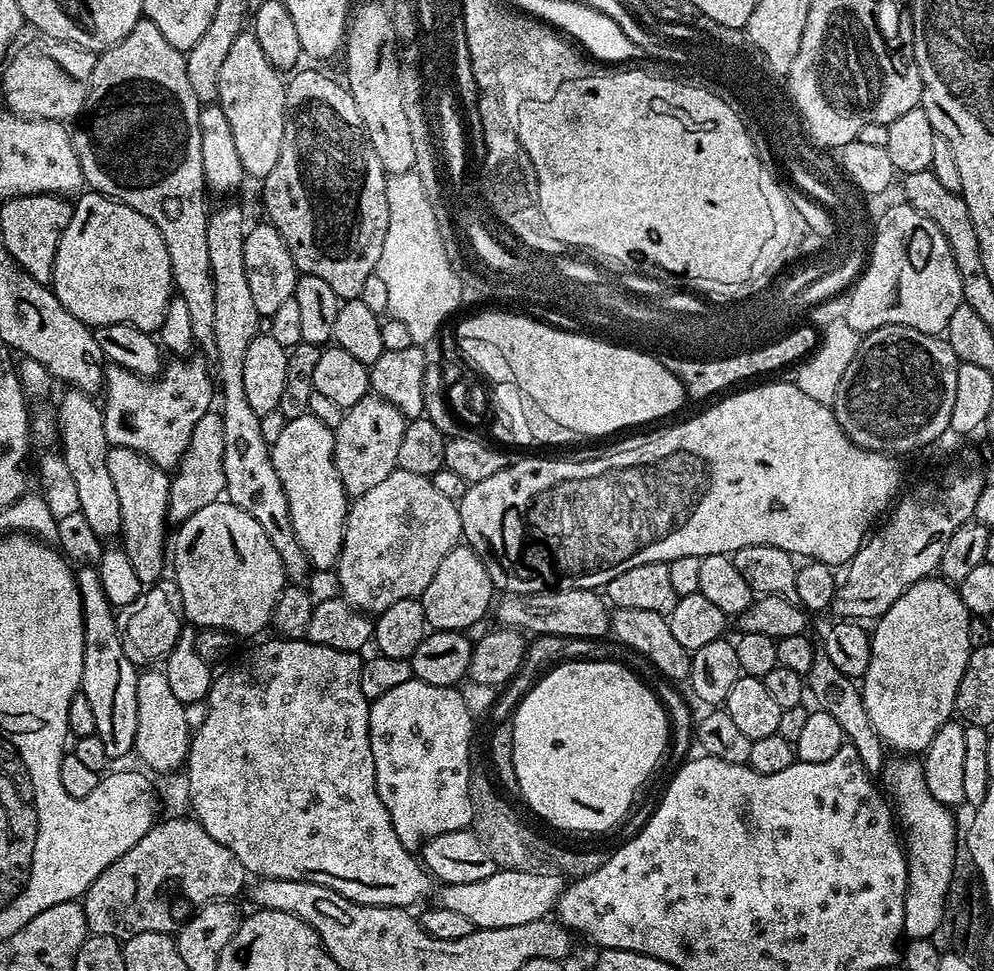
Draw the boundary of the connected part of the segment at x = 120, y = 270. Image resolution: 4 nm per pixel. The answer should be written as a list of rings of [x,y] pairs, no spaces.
[[[88,190],[80,198],[80,201],[72,204],[72,217],[54,254],[54,274],[50,285],[53,294],[83,324],[132,324],[143,332],[159,333],[166,317],[167,304],[174,295],[174,283],[170,254],[158,226],[154,226],[150,218],[138,214],[138,210],[112,200],[101,192]]]

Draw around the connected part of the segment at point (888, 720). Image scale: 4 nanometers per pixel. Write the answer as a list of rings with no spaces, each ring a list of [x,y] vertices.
[[[929,578],[920,580],[914,586],[910,586],[910,590],[906,590],[906,594],[902,594],[902,598],[898,598],[898,602],[894,602],[894,606],[890,606],[890,610],[886,610],[886,614],[875,621],[874,627],[870,632],[872,638],[872,657],[870,658],[870,666],[862,678],[862,695],[864,697],[864,705],[866,706],[866,714],[870,718],[874,730],[878,730],[880,740],[889,749],[894,748],[892,750],[895,753],[922,754],[930,746],[930,738],[934,738],[934,734],[938,734],[938,726],[942,726],[946,721],[953,719],[956,712],[958,682],[962,682],[962,674],[966,670],[968,654],[973,649],[968,641],[969,619],[970,614],[962,602],[959,591],[943,578]]]

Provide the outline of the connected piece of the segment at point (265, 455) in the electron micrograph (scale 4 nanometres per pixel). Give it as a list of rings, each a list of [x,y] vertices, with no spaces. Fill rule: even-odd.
[[[224,204],[221,208],[213,207],[208,214],[206,226],[206,247],[210,253],[210,270],[214,282],[214,346],[216,354],[214,363],[220,367],[218,372],[218,392],[224,395],[224,401],[219,401],[218,411],[222,418],[222,470],[224,471],[224,490],[227,499],[234,506],[246,510],[262,530],[266,530],[266,538],[274,542],[274,550],[284,563],[284,571],[289,577],[302,578],[310,572],[310,565],[298,538],[294,534],[294,526],[290,518],[290,506],[286,502],[286,490],[282,490],[282,482],[278,478],[278,470],[272,465],[272,453],[270,445],[264,440],[259,430],[260,415],[246,402],[246,386],[242,383],[242,365],[246,362],[246,350],[250,342],[261,331],[262,318],[254,307],[254,298],[250,295],[250,286],[246,282],[246,257],[242,254],[244,249],[244,212],[236,204]]]

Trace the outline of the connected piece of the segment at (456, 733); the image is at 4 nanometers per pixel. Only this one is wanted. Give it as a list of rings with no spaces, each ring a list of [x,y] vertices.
[[[415,678],[369,703],[370,750],[374,754],[378,798],[382,798],[382,806],[386,806],[390,822],[394,822],[394,834],[398,834],[398,842],[404,848],[423,849],[430,838],[463,832],[471,825],[470,781],[474,772],[468,769],[468,751],[472,748],[472,723],[474,717],[467,710],[459,687],[430,686]]]

